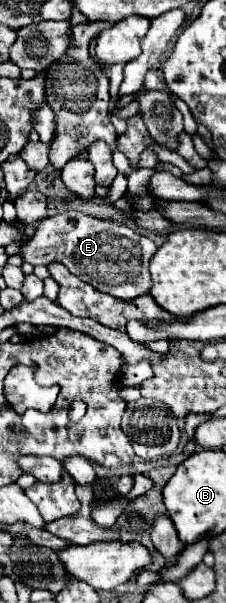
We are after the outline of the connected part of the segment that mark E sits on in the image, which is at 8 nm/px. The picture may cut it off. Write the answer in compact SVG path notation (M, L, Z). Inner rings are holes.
M76 211L59 213L47 217L39 223L37 233L21 245L19 257L23 263L47 265L51 261L63 263L75 277L91 283L97 291L103 291L115 299L137 299L151 291L149 279L149 261L155 255L157 245L113 219L95 219Z

